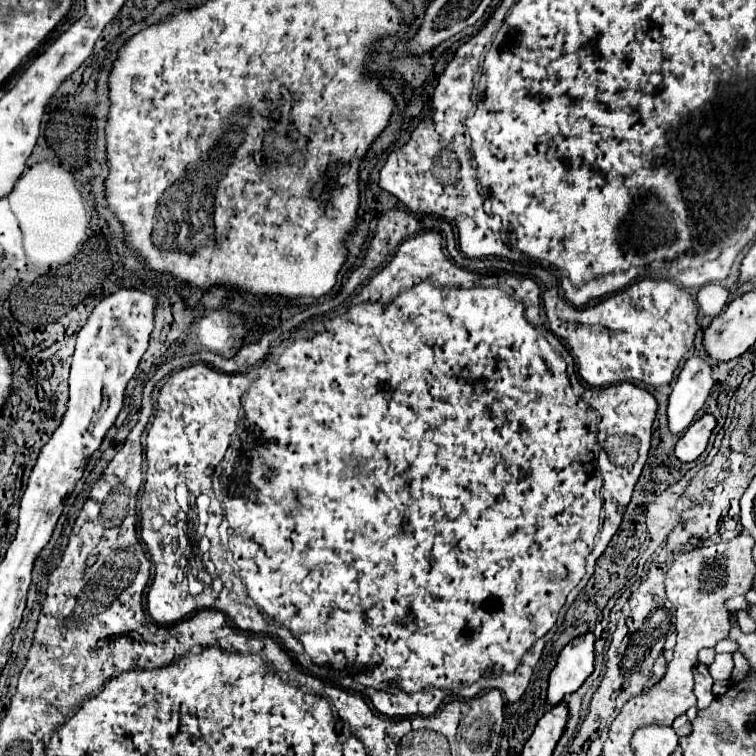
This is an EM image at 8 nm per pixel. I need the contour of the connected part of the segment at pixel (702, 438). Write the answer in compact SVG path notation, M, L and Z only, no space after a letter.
M705 413L703 417L699 417L695 423L691 423L687 427L683 437L677 441L675 457L683 463L685 461L695 461L705 451L713 429L715 429L715 417L713 415Z

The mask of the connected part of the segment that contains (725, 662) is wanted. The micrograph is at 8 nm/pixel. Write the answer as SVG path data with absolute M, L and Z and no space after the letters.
M715 655L715 661L709 665L709 673L713 679L731 679L733 671L733 655Z

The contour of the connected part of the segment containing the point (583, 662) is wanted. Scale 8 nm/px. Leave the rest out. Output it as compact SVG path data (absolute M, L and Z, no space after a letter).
M585 633L563 647L557 665L549 675L549 705L557 705L565 695L575 693L593 673L593 643L595 635Z

